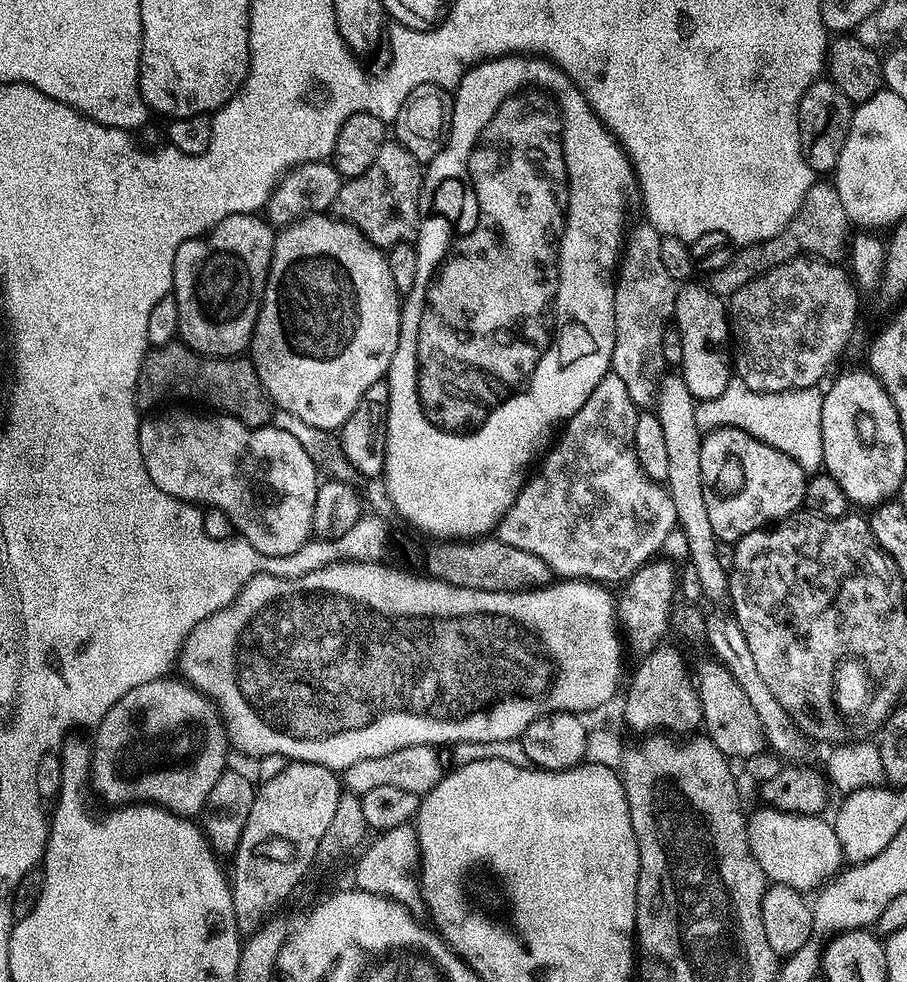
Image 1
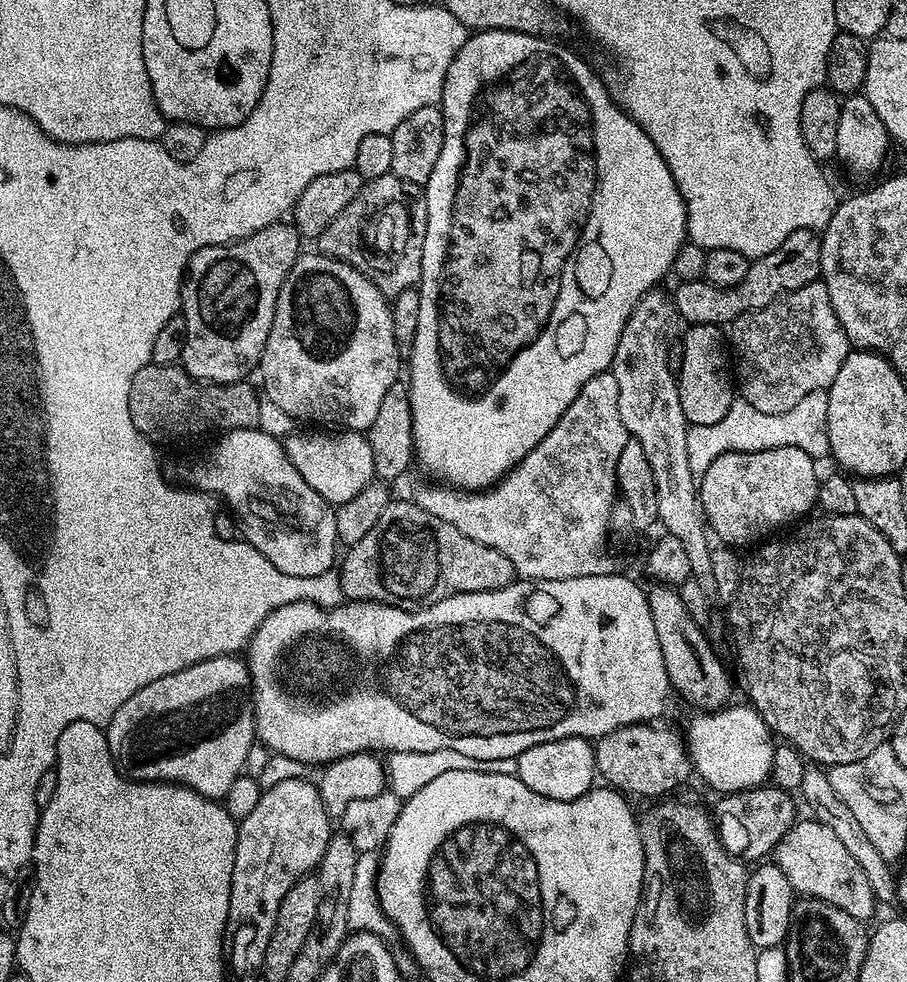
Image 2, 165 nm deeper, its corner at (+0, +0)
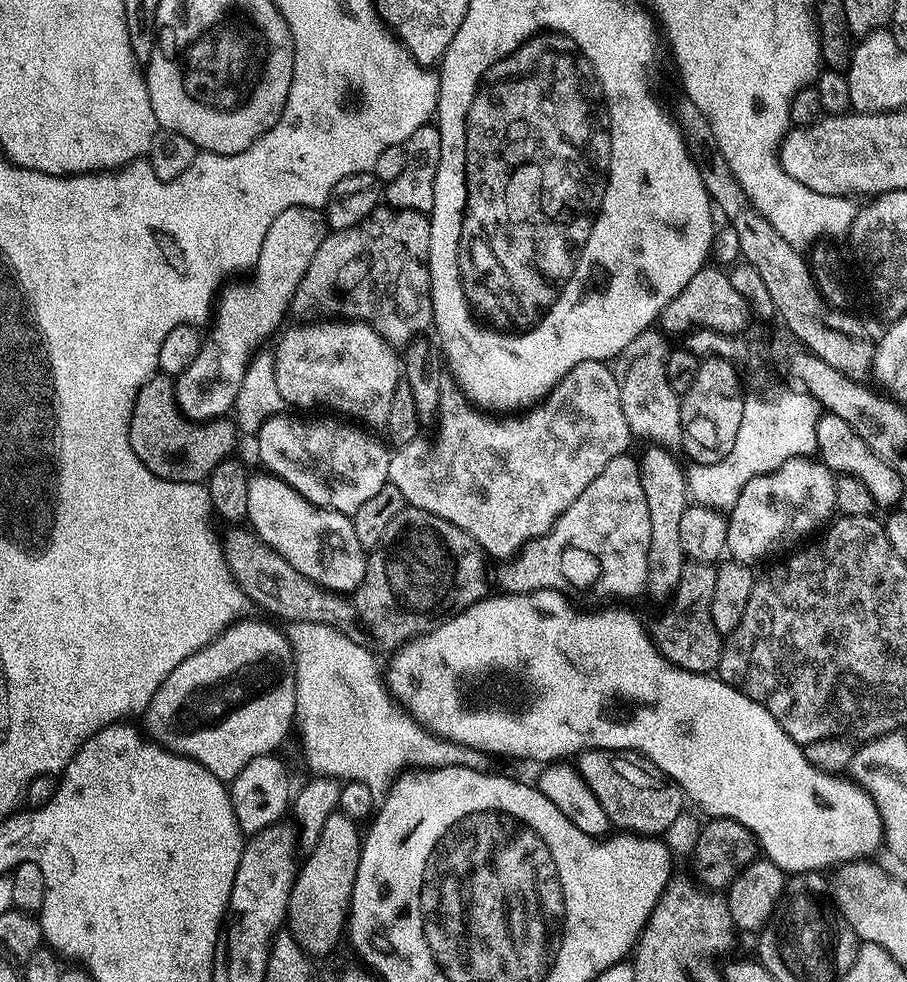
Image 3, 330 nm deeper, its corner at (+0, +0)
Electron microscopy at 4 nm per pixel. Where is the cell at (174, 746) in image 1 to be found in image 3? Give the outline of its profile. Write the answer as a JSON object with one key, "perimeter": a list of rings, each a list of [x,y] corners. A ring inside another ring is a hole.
{"perimeter":[[[244,618],[237,623],[230,624],[222,635],[209,642],[202,650],[190,654],[190,658],[186,658],[180,663],[165,678],[162,686],[158,686],[154,698],[148,703],[148,711],[142,716],[142,721],[144,720],[145,726],[148,727],[147,735],[160,747],[168,752],[174,752],[178,756],[185,756],[187,760],[198,762],[203,768],[210,770],[210,774],[214,774],[214,778],[225,782],[231,782],[254,758],[275,753],[276,747],[287,738],[288,731],[290,733],[293,731],[296,718],[296,669],[292,662],[292,646],[288,642],[288,637],[283,631],[279,632],[278,629],[271,628],[270,625],[263,624],[260,620],[248,619]]]}

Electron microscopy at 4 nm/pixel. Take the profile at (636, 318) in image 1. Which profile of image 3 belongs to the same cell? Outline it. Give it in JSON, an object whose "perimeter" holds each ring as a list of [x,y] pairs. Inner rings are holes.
{"perimeter":[[[647,330],[638,334],[626,350],[622,350],[614,361],[614,371],[618,390],[622,398],[622,414],[626,414],[626,422],[630,426],[633,437],[640,436],[652,446],[667,450],[675,449],[681,443],[684,431],[680,421],[680,401],[678,392],[672,389],[668,381],[670,376],[670,348],[665,333],[660,330]]]}

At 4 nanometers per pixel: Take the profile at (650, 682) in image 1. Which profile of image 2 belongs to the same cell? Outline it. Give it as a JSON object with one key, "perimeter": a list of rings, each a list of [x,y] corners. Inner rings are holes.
{"perimeter":[[[645,722],[643,724],[631,724],[625,728],[614,730],[610,734],[601,736],[595,741],[596,771],[599,779],[609,788],[615,788],[617,792],[623,792],[629,798],[635,796],[656,796],[652,798],[664,798],[675,788],[680,788],[688,780],[688,775],[693,775],[692,757],[688,754],[688,746],[683,735],[671,732],[663,728],[660,722]]]}

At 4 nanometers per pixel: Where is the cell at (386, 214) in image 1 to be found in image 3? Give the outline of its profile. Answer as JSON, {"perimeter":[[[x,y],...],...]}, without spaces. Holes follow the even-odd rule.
{"perimeter":[[[381,206],[353,228],[329,231],[298,286],[292,308],[308,312],[317,304],[333,317],[371,324],[387,344],[408,345],[433,327],[428,273],[431,225],[425,213]]]}

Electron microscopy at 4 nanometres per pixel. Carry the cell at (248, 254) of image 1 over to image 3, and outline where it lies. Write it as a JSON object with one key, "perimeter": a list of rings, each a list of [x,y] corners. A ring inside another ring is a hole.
{"perimeter":[[[318,208],[282,210],[282,214],[270,222],[258,262],[250,272],[252,277],[237,284],[229,283],[219,293],[210,324],[212,333],[201,343],[198,358],[190,362],[182,375],[175,377],[176,404],[188,419],[215,420],[233,411],[242,378],[254,359],[252,351],[285,323],[284,315],[290,312],[298,286],[329,231],[325,213]]]}

